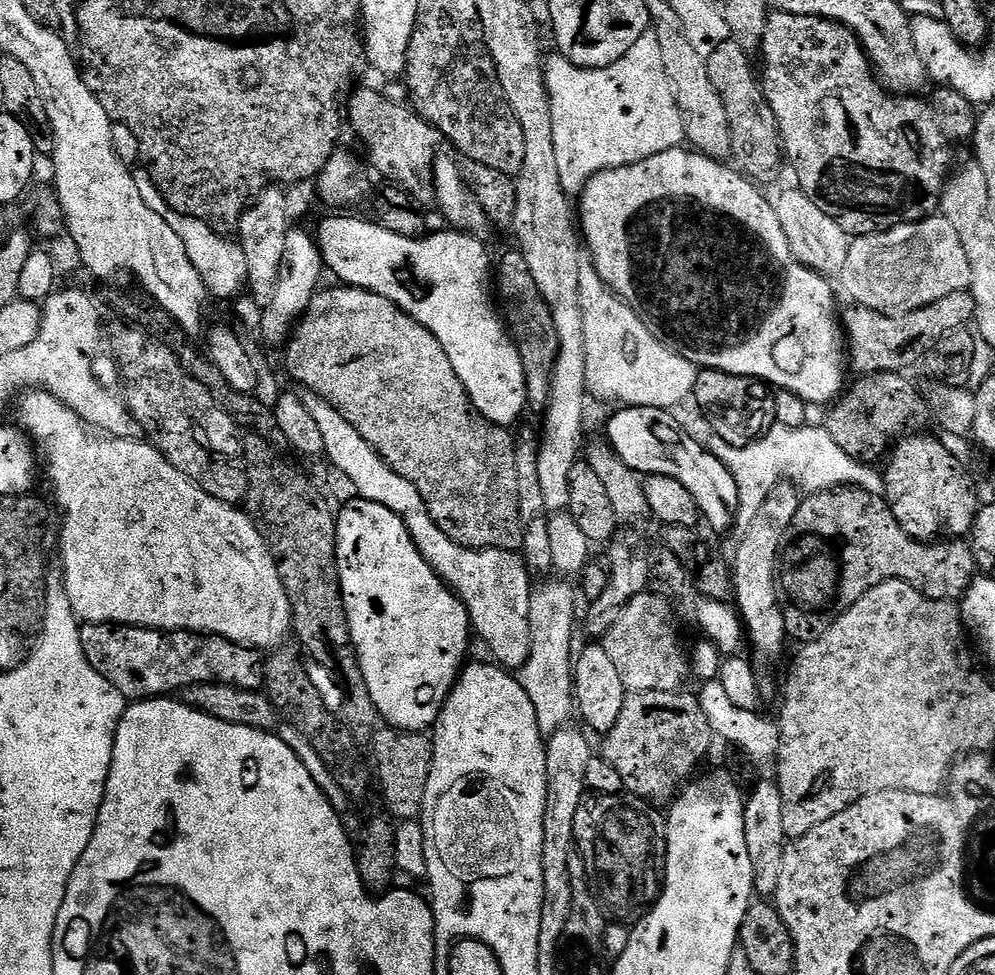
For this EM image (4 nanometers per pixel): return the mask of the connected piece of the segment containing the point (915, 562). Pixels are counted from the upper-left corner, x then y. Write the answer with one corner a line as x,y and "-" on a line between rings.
855,486
828,488
825,492
805,495
800,502
798,514
782,545
778,565
778,587
784,603
786,630
794,641
817,640
858,598
862,598
874,586
884,580
902,580
931,600
959,601
964,591
977,579
978,569
974,550
964,538
948,538
943,542
917,541
894,518
892,508
884,496
875,496

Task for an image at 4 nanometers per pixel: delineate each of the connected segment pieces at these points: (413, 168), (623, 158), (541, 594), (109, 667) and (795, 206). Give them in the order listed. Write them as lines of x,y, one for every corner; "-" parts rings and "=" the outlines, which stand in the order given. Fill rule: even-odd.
358,88
347,97
346,120
352,123
353,130
364,139
373,166
385,176
383,179
387,183
403,188
417,205
431,205
436,198
436,179
432,177
438,159
436,129
411,107
403,108
372,88
=
649,28
639,40
634,42
634,46
630,46
630,50
622,59
605,68
579,68
571,64
565,56
553,54
551,57
549,55
544,62
544,81
548,87
548,97
550,98
550,114
554,118
554,151
556,161
558,161
558,175
562,177
562,190
566,190
569,197
579,197
590,180
598,175
599,172
605,172
607,168
621,168
622,166
637,164
654,154
668,152
671,148
681,147
685,143
684,119
674,102
674,94
668,85
665,66
662,63
661,42
655,29
=
552,580
549,584
544,584
533,591
530,598
530,638
532,645
530,646
530,658
524,664
524,667
519,669
518,679
521,686
526,690
526,694
530,694
530,702
534,702
534,714
538,714
538,726
540,732
545,738
552,737
557,731
564,728
569,723
571,716
574,716
574,689
572,687
572,669
574,667
574,648
572,652
572,631
578,628
578,616
576,620
576,592
568,584
563,584
560,580
=
98,624
94,632
96,640
82,639
82,650
90,666
128,702
164,698
198,682
229,684
251,692
264,687
265,657
246,644
204,632
167,633
130,624
=
792,186
789,192
784,192
780,197
775,197
774,207
778,214
778,222
782,222
782,231
786,233
786,242
790,242
790,250
794,250
794,258
802,262
810,270
825,278
839,277
846,266
846,257
850,255
852,240
848,232
825,214
805,192
799,187

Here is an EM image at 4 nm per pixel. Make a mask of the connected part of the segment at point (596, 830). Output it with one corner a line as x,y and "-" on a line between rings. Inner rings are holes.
592,794
578,806
578,812
574,817
574,848
579,852
582,862
586,866
588,888
592,891
593,898
600,905
600,911
611,917
613,921
635,922
643,920
644,913
654,903
653,892
658,884
658,873
664,866
668,834
665,813
659,812
656,808
659,807
653,806
649,801
633,798
628,794
607,796
605,800
601,795

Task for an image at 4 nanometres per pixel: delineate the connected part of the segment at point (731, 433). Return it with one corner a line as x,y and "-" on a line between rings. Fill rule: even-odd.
706,368
696,373
696,385
692,391
696,404
708,415
708,424
716,431
715,435
729,442
751,442
767,436
776,422
776,398
773,389
762,380
752,376
739,376
729,372
719,372

